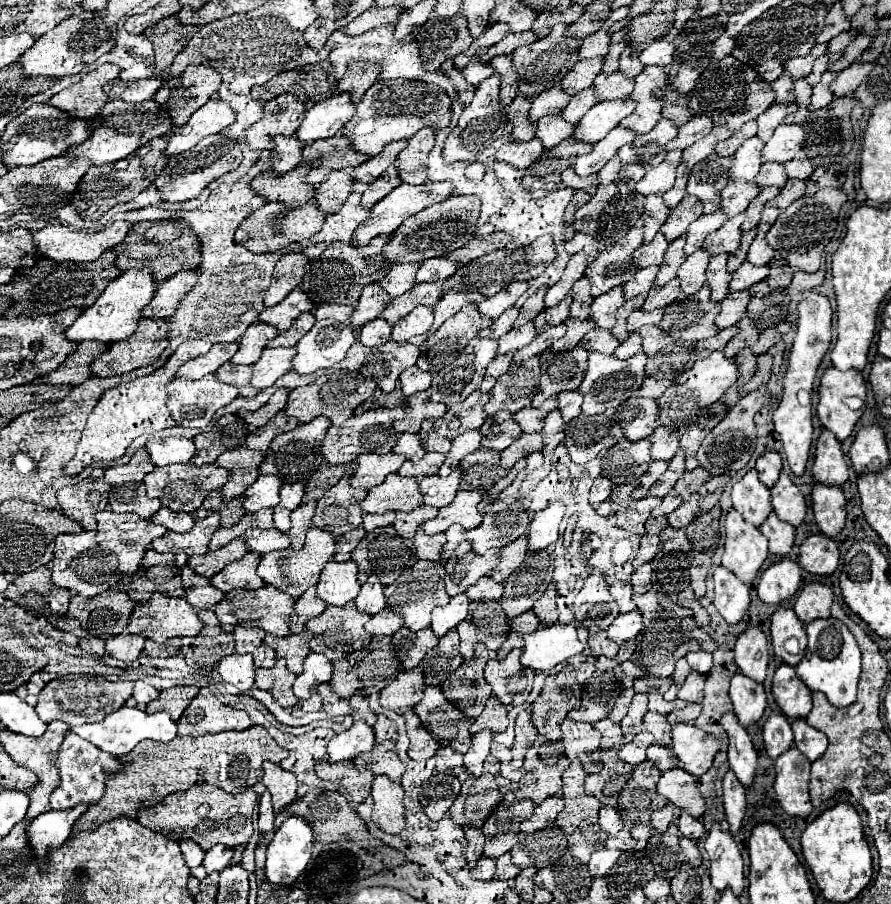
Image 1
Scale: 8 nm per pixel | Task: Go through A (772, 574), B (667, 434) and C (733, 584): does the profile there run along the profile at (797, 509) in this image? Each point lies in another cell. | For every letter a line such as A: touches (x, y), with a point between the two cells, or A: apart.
A: apart
B: apart
C: apart

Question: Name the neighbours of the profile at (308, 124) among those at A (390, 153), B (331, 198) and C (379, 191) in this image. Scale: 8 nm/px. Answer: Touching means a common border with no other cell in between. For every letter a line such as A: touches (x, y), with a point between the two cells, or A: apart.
A: apart
B: apart
C: apart

